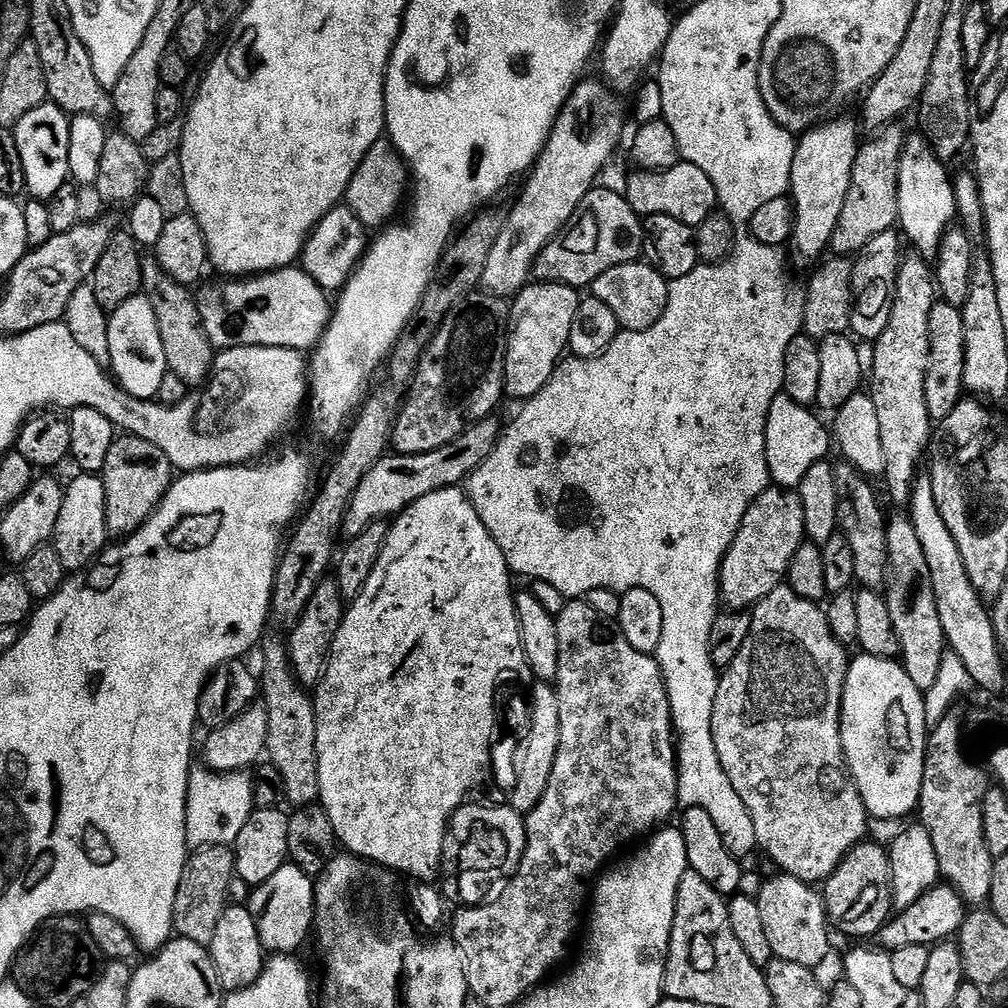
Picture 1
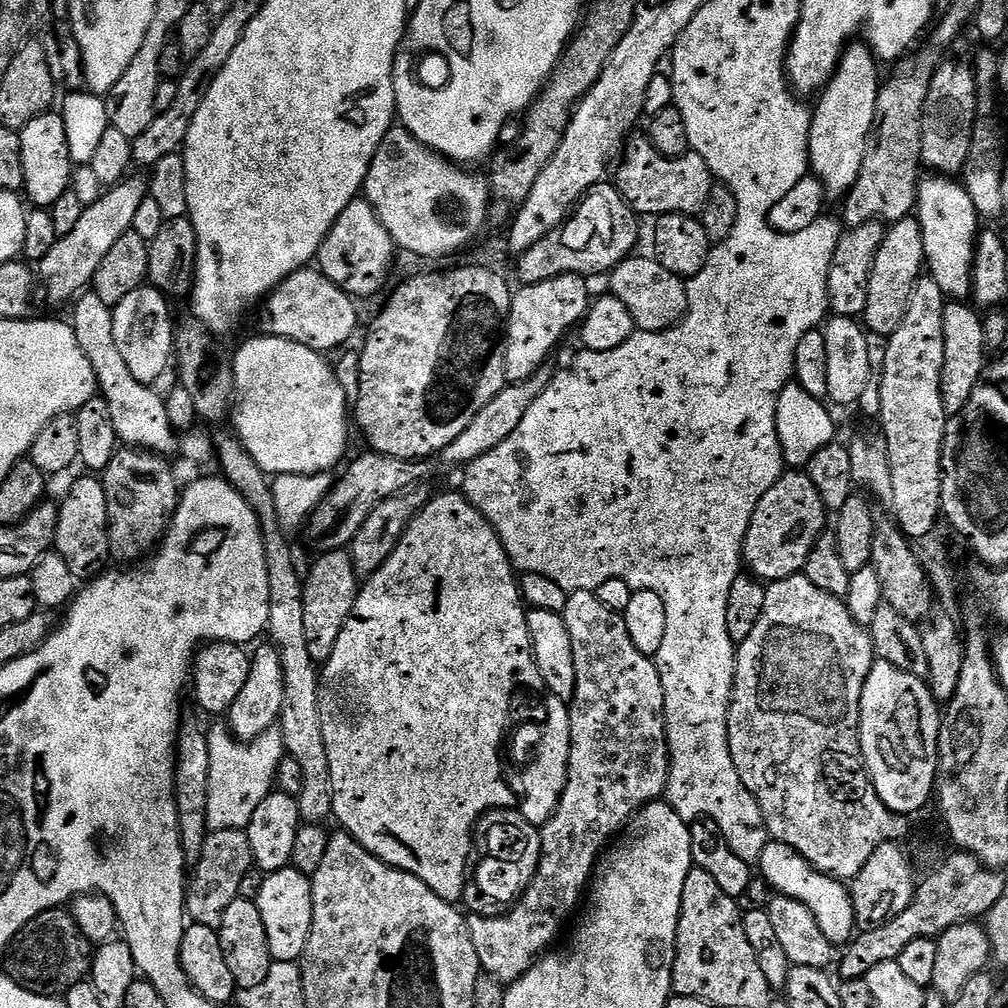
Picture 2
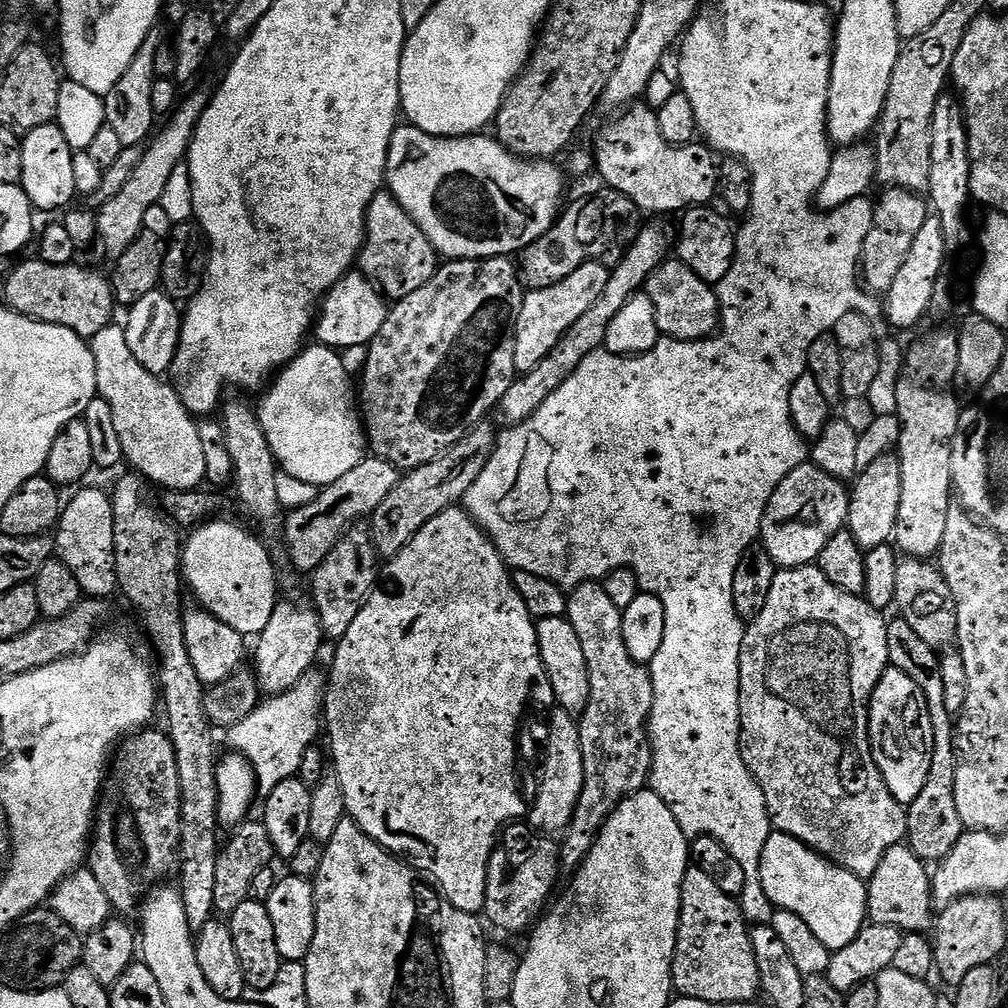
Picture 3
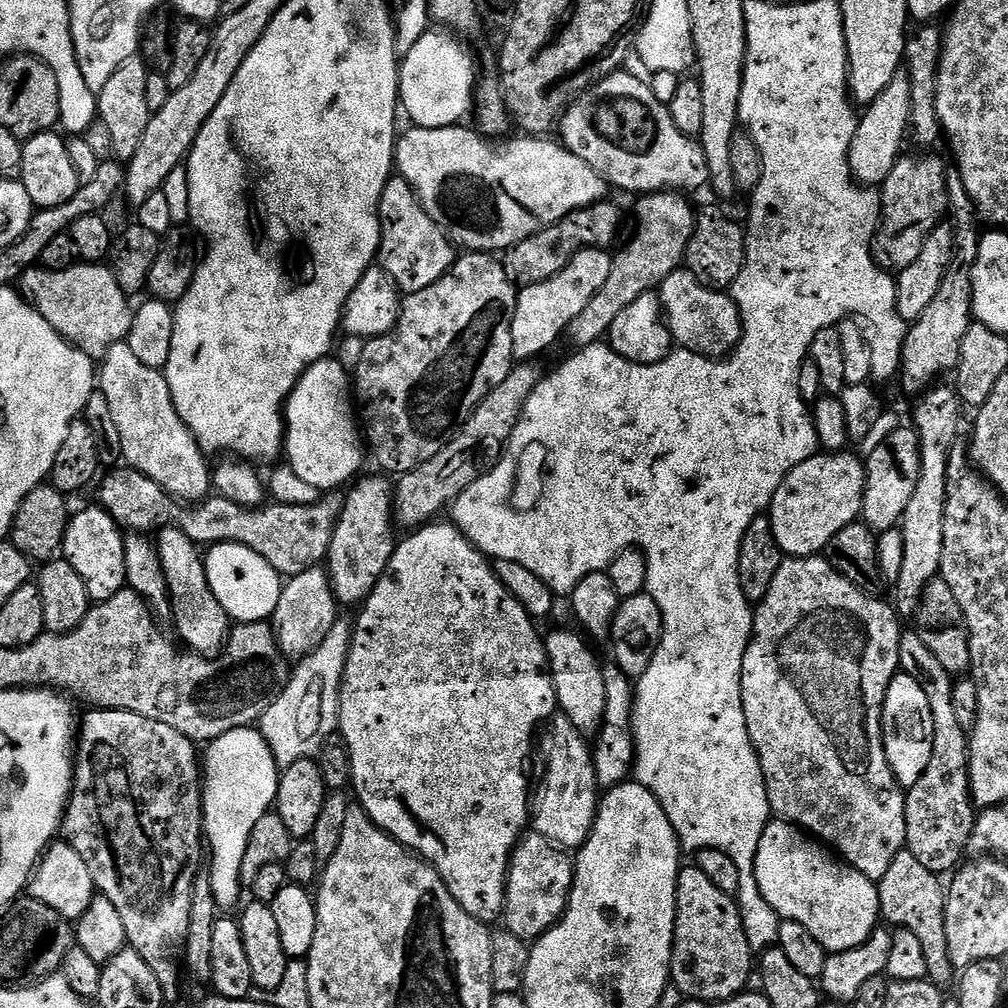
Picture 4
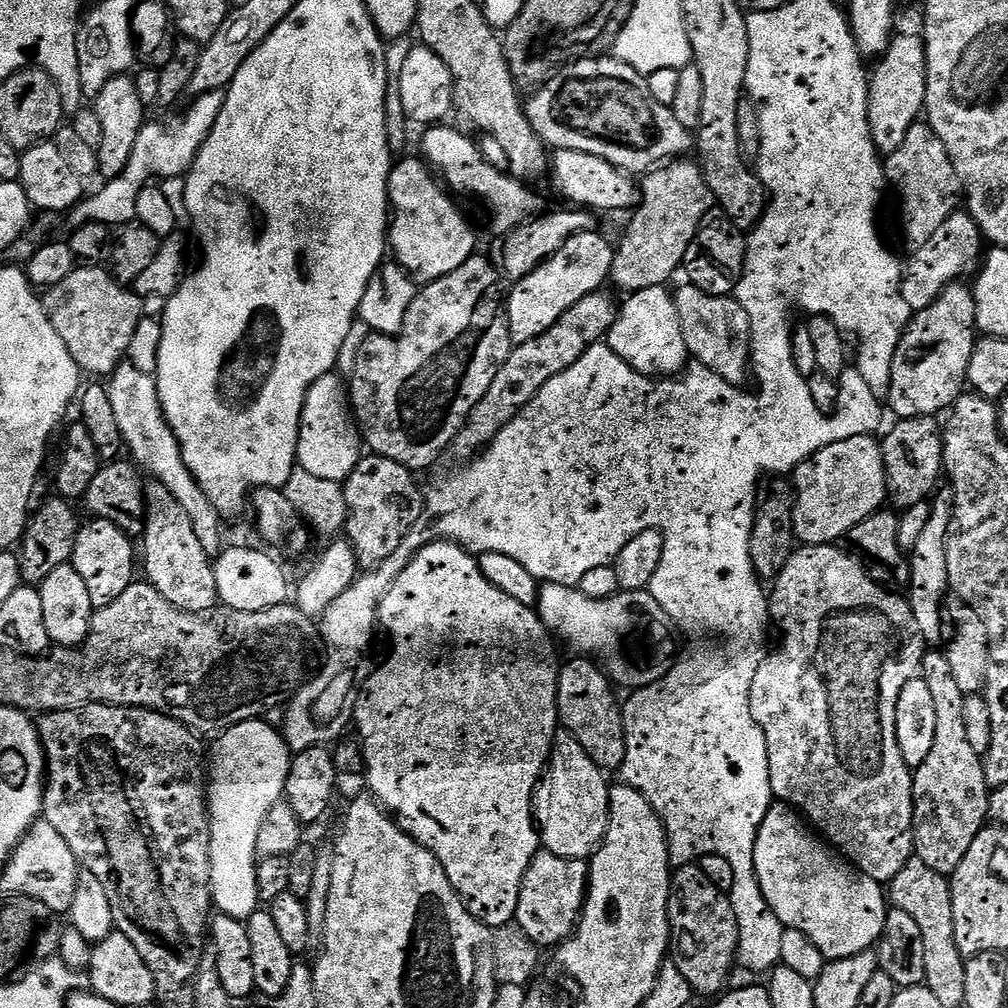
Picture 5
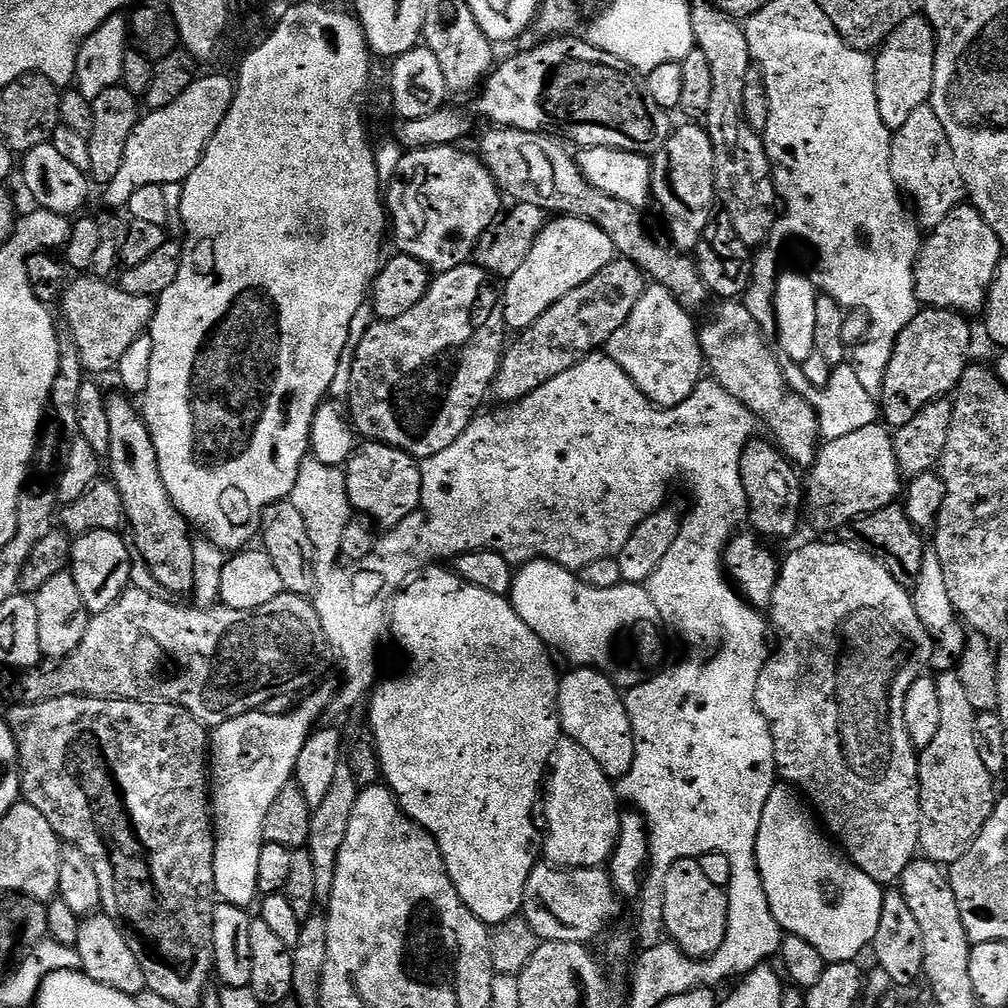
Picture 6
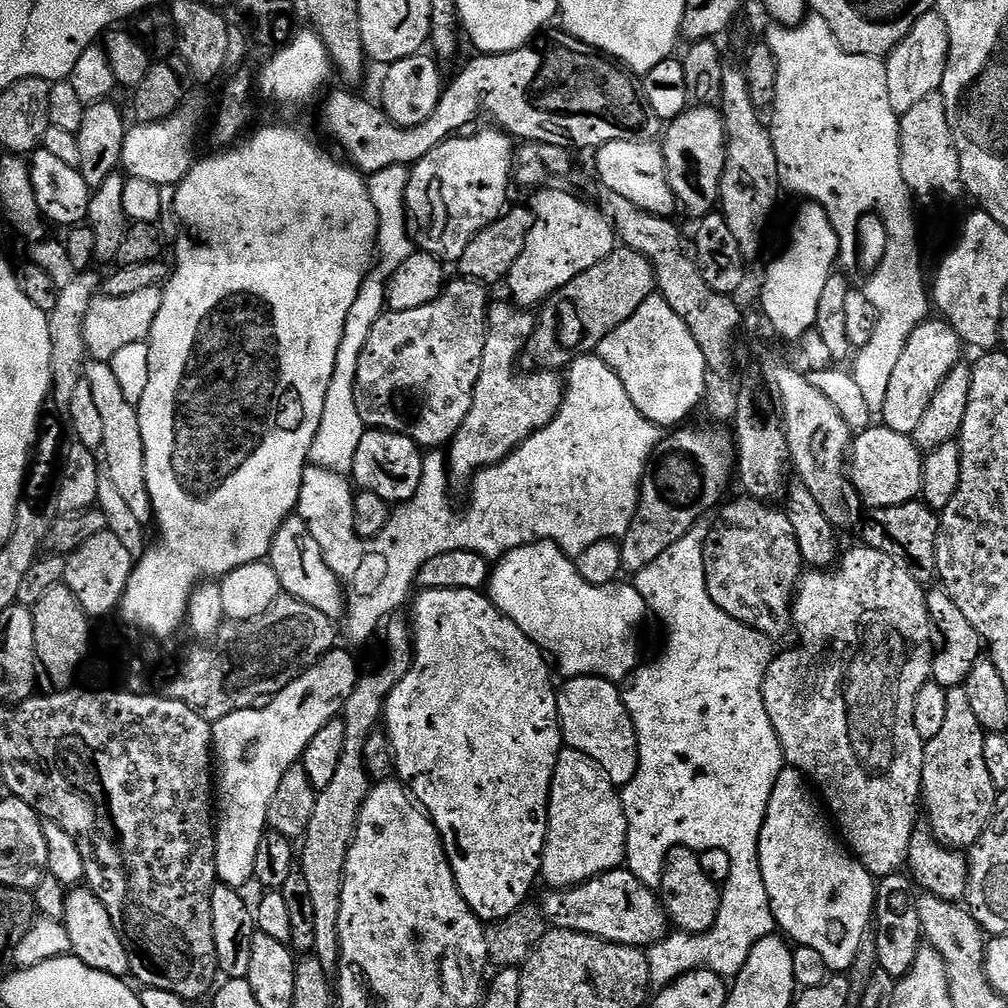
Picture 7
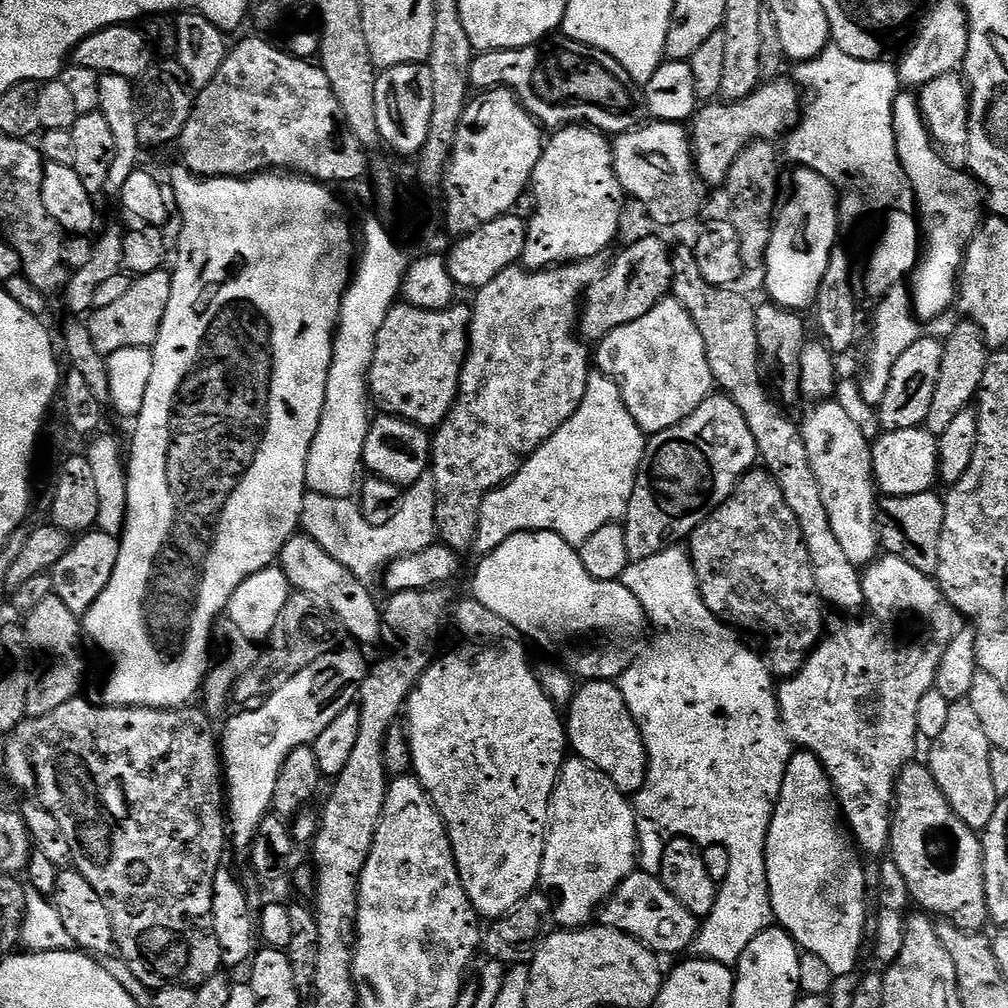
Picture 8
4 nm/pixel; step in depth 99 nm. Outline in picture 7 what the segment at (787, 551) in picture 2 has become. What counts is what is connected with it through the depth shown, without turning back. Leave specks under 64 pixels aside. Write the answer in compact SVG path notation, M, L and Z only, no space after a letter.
M869 426L853 439L846 476L855 495L868 503L869 509L908 504L921 495L924 456L911 436L903 436L883 426Z

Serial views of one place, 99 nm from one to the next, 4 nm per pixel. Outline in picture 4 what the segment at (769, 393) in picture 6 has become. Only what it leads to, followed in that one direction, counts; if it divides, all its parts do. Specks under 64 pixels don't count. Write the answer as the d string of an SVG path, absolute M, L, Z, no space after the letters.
M677 270L666 277L659 286L658 295L668 332L683 351L696 352L709 358L723 358L735 349L736 343L744 335L739 303L727 291L701 284L687 270Z

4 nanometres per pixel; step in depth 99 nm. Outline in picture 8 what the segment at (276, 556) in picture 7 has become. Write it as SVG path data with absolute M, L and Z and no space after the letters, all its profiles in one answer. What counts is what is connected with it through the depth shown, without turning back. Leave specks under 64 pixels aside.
M306 534L291 536L280 551L279 567L286 574L289 585L297 592L305 592L315 596L321 605L324 604L338 619L348 619L348 632L355 643L376 644L380 639L381 609L372 601L368 593L369 585L359 580L346 566L342 566L336 559L331 558L316 542Z

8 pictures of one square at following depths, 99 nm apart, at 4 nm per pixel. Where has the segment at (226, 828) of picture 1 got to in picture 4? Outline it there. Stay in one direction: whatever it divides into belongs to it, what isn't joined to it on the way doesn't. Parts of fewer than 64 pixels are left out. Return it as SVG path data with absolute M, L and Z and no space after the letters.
M344 622L335 624L316 651L303 657L297 663L297 668L295 665L282 694L266 710L266 714L260 717L259 731L279 767L285 768L296 761L317 757L321 746L337 733L340 688L351 643L349 625L344 625Z

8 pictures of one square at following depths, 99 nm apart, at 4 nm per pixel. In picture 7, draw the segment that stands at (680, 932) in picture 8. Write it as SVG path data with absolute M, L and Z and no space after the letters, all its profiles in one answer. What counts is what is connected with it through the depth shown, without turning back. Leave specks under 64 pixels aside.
M624 866L613 872L604 872L593 880L587 880L585 884L545 893L544 901L539 901L538 907L552 928L581 932L606 942L641 950L660 944L670 934L668 911L661 904L659 895L634 878L634 874Z

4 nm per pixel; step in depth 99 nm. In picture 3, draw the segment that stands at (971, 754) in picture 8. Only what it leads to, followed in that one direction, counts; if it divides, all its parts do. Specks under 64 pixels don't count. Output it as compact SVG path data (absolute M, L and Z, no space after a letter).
M902 618L888 620L886 646L888 647L888 663L893 668L902 670L922 690L928 703L928 713L932 719L932 769L928 775L926 786L914 802L907 805L908 834L906 843L919 860L939 862L954 850L954 842L966 831L962 818L958 818L958 806L954 806L954 770L952 758L952 730L954 720L946 710L946 698L942 690L942 674L937 649L926 646L914 629Z

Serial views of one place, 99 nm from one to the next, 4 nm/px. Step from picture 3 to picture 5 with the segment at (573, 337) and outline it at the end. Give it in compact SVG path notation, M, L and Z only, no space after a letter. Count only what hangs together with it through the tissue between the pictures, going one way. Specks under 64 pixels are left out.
M676 158L653 168L643 177L644 185L639 185L638 203L631 213L632 221L620 244L618 240L612 258L610 280L624 294L667 285L667 280L676 271L679 273L684 261L689 259L690 249L695 245L700 229L700 220L709 211L710 204L706 199L709 190L704 184L704 172L695 159L688 159L692 158Z

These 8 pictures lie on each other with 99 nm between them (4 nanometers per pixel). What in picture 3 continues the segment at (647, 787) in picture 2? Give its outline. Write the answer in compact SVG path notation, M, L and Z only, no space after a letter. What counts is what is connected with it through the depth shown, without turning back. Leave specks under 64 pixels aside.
M591 580L579 584L567 593L568 610L566 619L578 634L578 642L582 645L582 655L586 660L586 674L589 675L590 698L586 702L584 713L578 717L580 745L582 746L582 770L584 771L584 789L578 798L578 804L572 820L562 833L558 853L560 864L565 869L575 870L586 858L606 822L606 818L628 796L635 792L645 791L652 774L652 748L648 745L648 715L654 700L651 671L645 665L636 664L626 650L622 622L622 610L614 606L608 597L603 583Z

